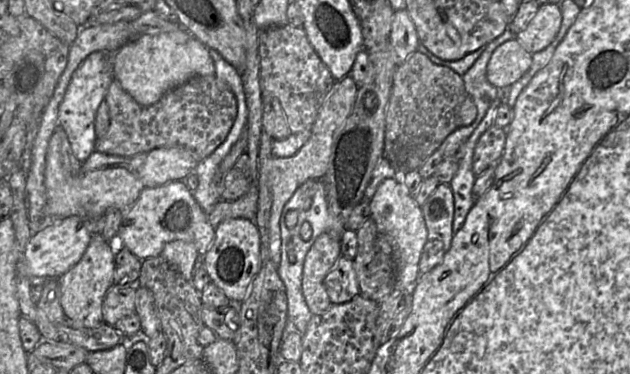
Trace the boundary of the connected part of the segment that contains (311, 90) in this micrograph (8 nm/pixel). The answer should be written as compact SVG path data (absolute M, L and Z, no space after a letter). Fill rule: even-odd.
M285 24L260 29L259 57L261 92L279 100L291 133L312 130L318 110L335 80L310 44L303 27Z

